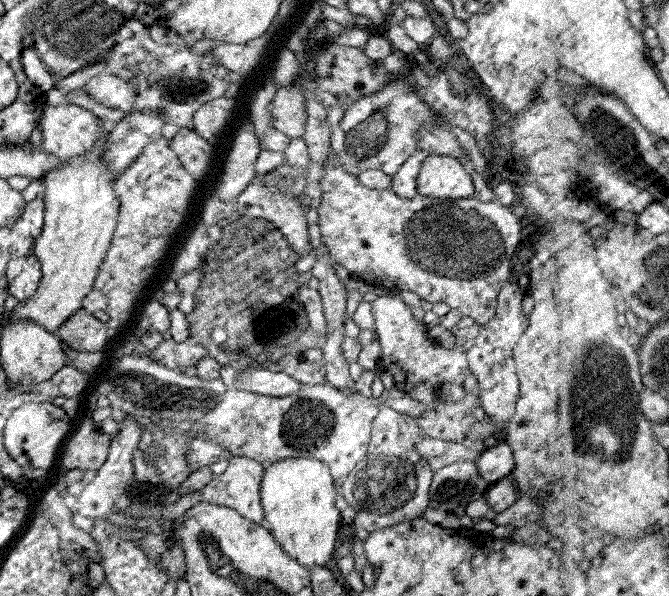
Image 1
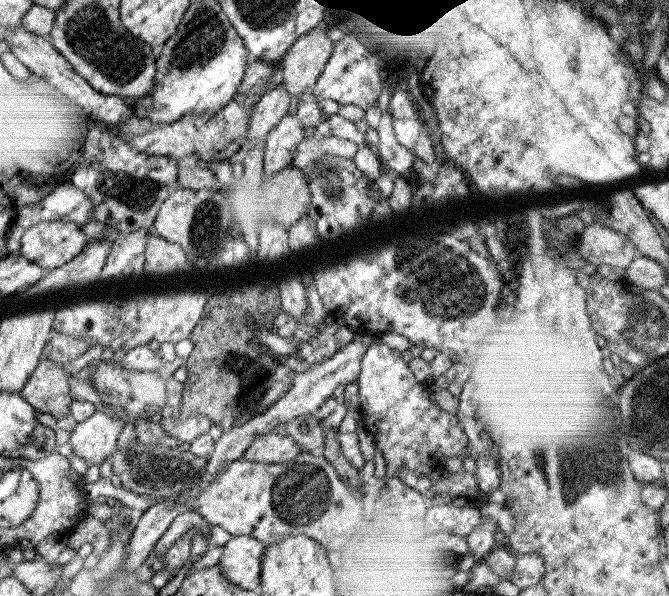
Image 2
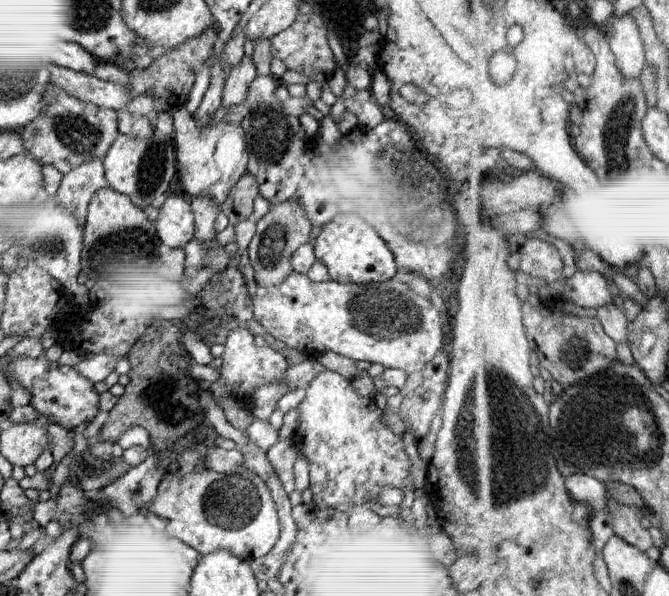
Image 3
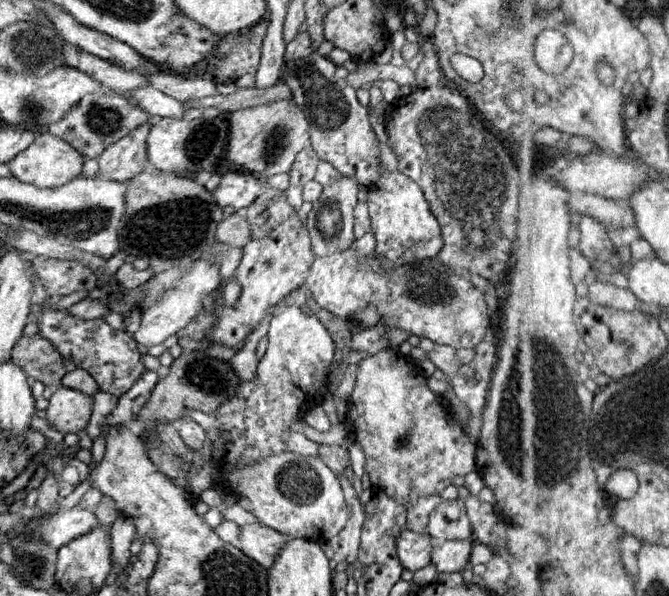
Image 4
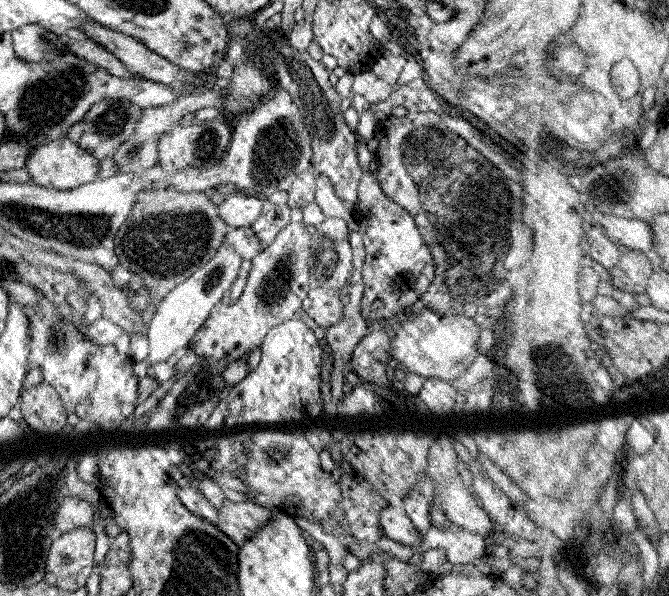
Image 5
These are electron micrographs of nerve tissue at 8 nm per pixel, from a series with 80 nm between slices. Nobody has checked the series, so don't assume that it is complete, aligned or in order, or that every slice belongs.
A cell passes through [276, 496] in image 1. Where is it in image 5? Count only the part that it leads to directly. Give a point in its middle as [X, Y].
[276, 576]

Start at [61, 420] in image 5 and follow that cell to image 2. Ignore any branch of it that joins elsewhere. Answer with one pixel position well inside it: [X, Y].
[48, 392]

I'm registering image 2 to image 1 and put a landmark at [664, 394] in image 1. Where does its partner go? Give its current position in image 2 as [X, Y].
[650, 448]

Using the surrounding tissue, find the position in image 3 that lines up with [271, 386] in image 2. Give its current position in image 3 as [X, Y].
[209, 405]

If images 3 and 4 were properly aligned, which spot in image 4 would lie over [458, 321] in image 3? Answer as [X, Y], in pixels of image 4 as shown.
[504, 304]

